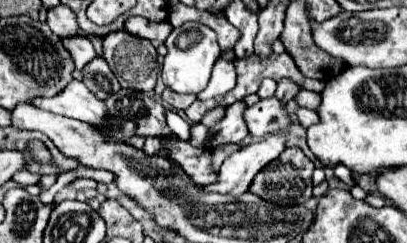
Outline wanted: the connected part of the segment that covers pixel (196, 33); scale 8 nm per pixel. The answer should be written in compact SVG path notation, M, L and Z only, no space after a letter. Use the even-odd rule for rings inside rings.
M185 23L181 27L175 27L169 33L165 47L167 47L167 55L161 65L163 83L177 93L195 93L195 95L201 93L207 87L209 77L211 77L211 69L221 53L221 47L217 45L217 39L215 39L215 31L201 25L201 23Z

